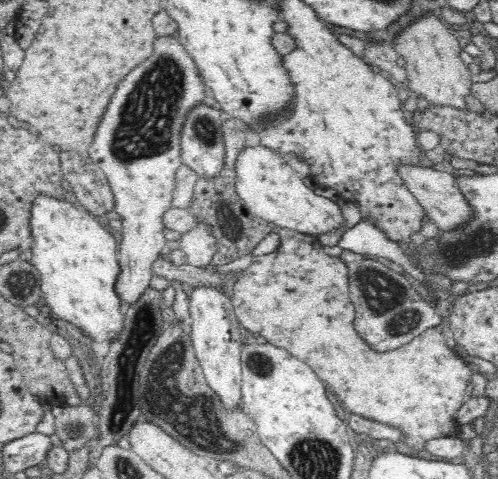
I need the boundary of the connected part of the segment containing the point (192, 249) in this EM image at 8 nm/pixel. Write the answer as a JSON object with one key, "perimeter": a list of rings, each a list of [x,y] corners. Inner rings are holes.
{"perimeter":[[[196,220],[196,226],[181,233],[179,248],[186,256],[186,265],[194,268],[208,268],[218,252],[218,240],[214,227],[206,220]]]}

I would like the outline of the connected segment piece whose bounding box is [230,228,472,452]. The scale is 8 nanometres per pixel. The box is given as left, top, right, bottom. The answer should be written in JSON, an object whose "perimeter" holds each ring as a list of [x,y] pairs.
{"perimeter":[[[277,228],[276,232],[280,246],[269,254],[254,257],[233,287],[230,299],[241,326],[251,333],[259,332],[266,341],[285,348],[292,356],[305,362],[345,410],[397,430],[408,450],[424,452],[426,442],[434,438],[457,437],[461,426],[458,410],[467,400],[465,390],[472,372],[463,357],[446,345],[441,326],[428,328],[398,350],[374,352],[352,325],[355,308],[348,298],[348,265],[339,256],[324,253],[322,244],[314,235],[288,228]]]}

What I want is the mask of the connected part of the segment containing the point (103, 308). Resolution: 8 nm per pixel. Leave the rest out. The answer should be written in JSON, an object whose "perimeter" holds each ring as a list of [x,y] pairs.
{"perimeter":[[[40,196],[32,204],[30,230],[34,244],[31,246],[31,263],[41,274],[41,292],[48,302],[53,316],[70,322],[87,336],[87,340],[96,343],[116,342],[124,330],[125,305],[117,292],[120,261],[118,261],[118,244],[114,236],[104,228],[101,220],[86,210],[80,210],[66,200],[55,200],[49,196]]]}

